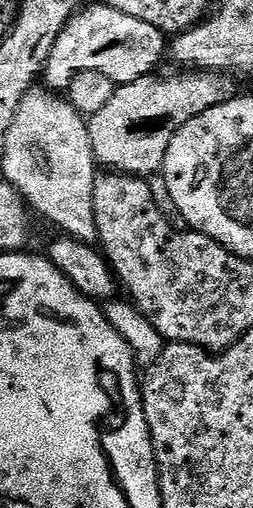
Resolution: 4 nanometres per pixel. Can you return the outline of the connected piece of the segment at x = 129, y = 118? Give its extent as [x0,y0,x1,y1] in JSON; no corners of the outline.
[87,69,236,177]

